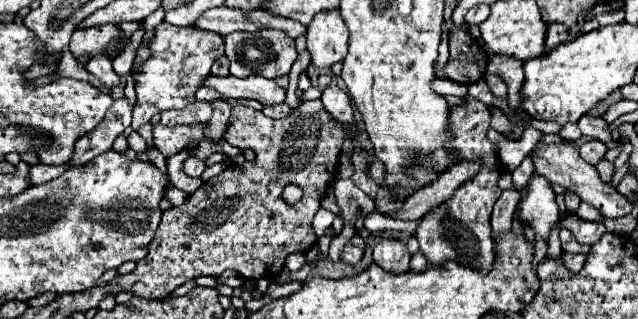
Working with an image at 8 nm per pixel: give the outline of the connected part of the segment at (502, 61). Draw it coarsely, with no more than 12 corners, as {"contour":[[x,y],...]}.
{"contour":[[508,56],[488,60],[488,72],[496,72],[508,86],[508,104],[524,120],[520,104],[522,62]]}

